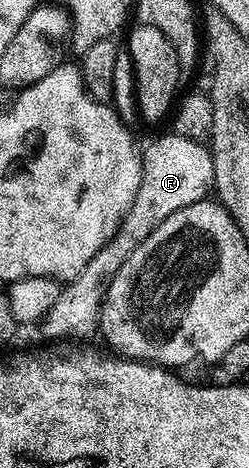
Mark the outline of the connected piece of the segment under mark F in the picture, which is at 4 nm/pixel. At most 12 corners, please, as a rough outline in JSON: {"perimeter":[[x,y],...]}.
{"perimeter":[[206,142],[144,146],[117,233],[60,290],[48,340],[90,340],[117,269],[165,217],[212,194]]}

